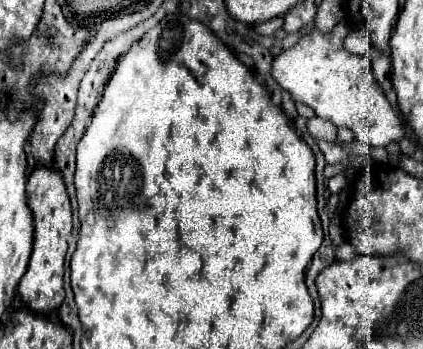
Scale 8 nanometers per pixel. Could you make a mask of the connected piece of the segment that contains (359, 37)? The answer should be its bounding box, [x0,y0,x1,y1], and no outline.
[343,32,369,56]

